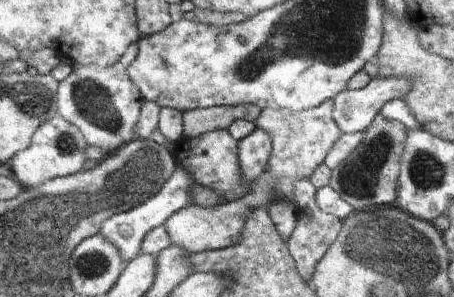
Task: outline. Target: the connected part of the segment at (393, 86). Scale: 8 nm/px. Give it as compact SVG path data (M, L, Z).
M378 78L360 89L345 89L333 98L332 117L343 133L365 131L390 100L411 90L411 78Z

